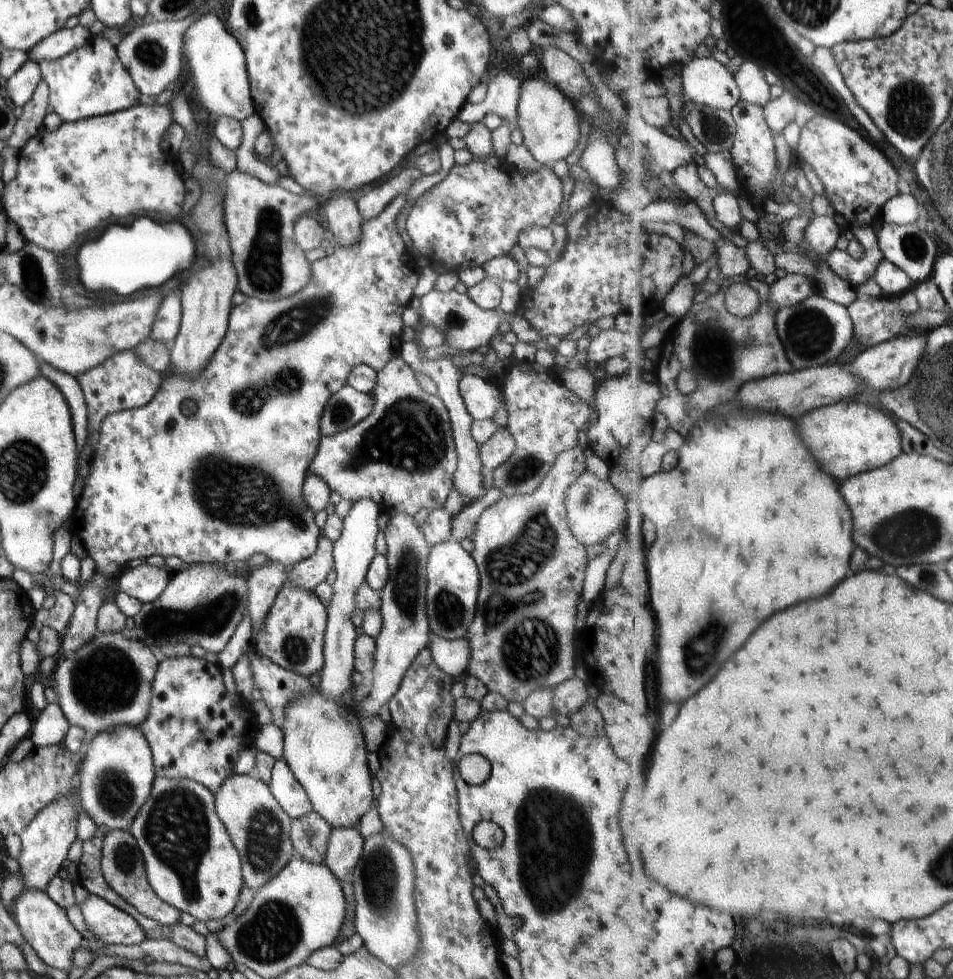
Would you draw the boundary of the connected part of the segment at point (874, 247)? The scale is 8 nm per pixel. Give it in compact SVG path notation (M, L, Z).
M873 225L856 227L855 231L866 247L866 256L863 259L857 259L847 250L836 247L826 261L838 273L838 276L853 283L857 288L871 281L871 278L875 278L880 263L886 258Z

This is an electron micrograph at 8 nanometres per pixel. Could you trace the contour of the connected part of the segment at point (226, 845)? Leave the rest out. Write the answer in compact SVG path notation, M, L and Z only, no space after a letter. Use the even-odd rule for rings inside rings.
M158 775L146 802L130 825L130 834L137 840L143 859L147 881L152 890L180 912L192 914L196 920L227 919L238 902L243 884L241 858L227 828L215 811L215 796L209 788L191 778L166 778Z

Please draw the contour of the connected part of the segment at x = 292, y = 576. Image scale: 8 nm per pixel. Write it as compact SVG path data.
M322 534L318 539L316 552L288 568L285 583L312 591L317 584L327 580L332 568L335 568L333 542Z

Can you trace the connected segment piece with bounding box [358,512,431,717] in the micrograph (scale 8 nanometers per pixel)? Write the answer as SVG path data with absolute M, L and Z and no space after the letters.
M392 513L385 530L387 551L385 557L389 564L390 574L380 591L381 605L379 613L383 618L383 629L375 638L373 656L372 686L368 696L359 702L360 714L379 717L381 706L384 706L396 694L407 668L413 658L429 644L431 630L427 619L427 560L429 544L426 542L421 525L416 523L413 515Z

